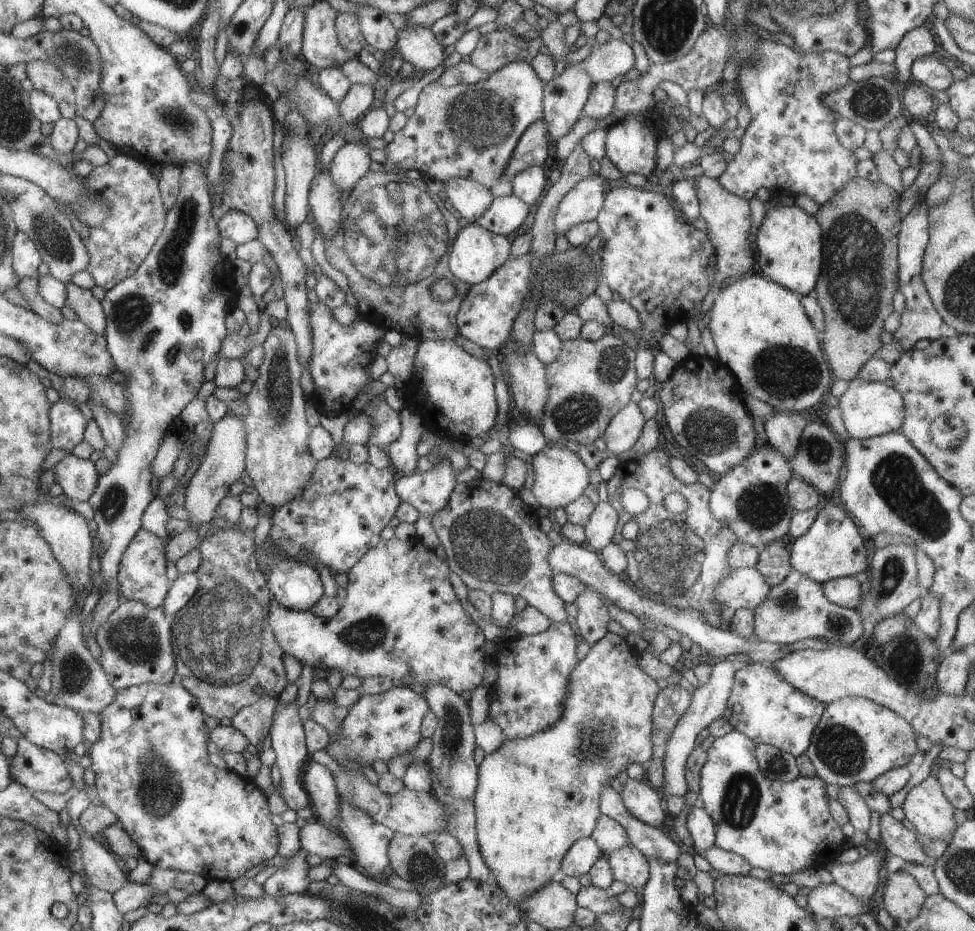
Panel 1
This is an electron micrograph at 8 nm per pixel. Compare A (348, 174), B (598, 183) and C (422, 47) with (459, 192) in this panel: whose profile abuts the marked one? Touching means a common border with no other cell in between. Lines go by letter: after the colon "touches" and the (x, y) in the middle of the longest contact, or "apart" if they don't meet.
A: apart
B: apart
C: apart

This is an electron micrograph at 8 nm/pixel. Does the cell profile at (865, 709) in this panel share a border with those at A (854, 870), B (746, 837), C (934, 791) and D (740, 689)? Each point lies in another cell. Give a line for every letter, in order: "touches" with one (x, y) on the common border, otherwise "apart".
A: apart
B: touches (820, 779)
C: apart
D: touches (814, 727)

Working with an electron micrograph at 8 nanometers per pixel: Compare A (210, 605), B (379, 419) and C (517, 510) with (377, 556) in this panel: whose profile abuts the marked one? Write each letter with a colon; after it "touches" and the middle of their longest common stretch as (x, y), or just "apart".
A: touches (270, 626)
B: apart
C: touches (447, 567)

